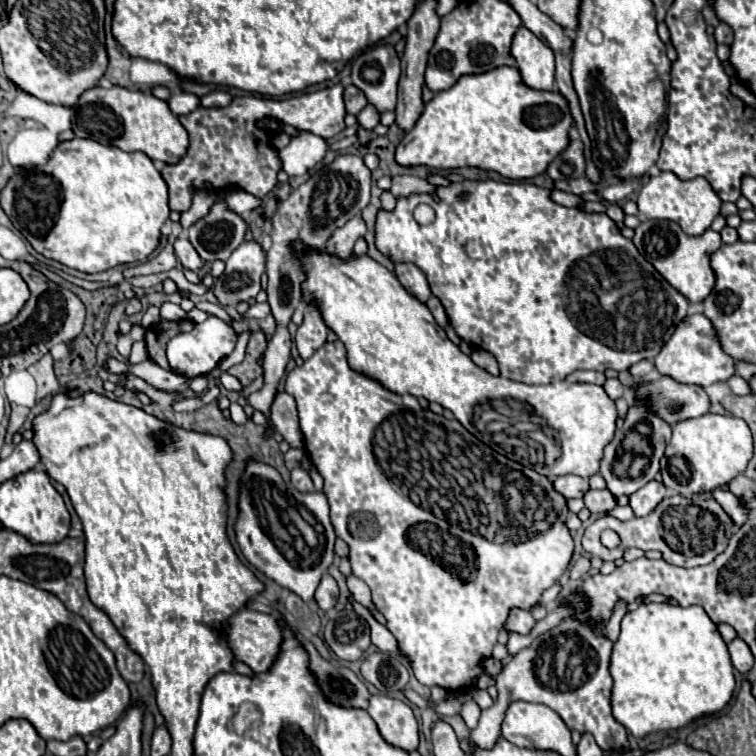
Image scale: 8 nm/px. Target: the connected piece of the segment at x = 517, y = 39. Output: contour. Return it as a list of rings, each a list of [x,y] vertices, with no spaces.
[[[520,27],[514,35],[512,57],[518,63],[522,81],[530,89],[554,91],[554,51],[526,27]]]

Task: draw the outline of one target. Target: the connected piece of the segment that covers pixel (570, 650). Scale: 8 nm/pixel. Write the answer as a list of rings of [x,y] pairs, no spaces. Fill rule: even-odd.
[[[564,621],[556,629],[544,633],[528,649],[514,655],[512,661],[496,675],[498,699],[490,709],[482,711],[480,723],[472,731],[472,741],[482,745],[482,749],[492,749],[494,741],[502,737],[500,725],[510,701],[528,701],[548,705],[570,729],[592,733],[602,751],[628,747],[626,729],[614,721],[614,715],[610,713],[610,653],[612,643],[602,633],[592,631],[580,621]]]

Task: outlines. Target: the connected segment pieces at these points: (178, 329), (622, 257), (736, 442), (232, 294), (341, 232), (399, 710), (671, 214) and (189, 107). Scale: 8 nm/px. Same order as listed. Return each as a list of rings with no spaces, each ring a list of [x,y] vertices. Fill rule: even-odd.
[[[182,319],[182,321],[160,321],[160,323],[152,325],[150,329],[146,329],[146,335],[144,335],[148,357],[156,365],[160,365],[162,369],[176,373],[174,369],[170,369],[170,365],[166,361],[166,343],[174,335],[184,333],[184,331],[190,331],[190,329],[194,329],[194,323],[190,319]]]
[[[462,181],[462,183],[452,183],[450,187],[438,187],[438,199],[432,199],[430,195],[410,195],[406,199],[398,199],[396,209],[392,213],[380,211],[376,219],[376,247],[384,253],[390,255],[392,261],[406,261],[418,265],[424,275],[428,277],[430,289],[436,297],[440,297],[450,323],[454,325],[456,333],[468,341],[470,345],[478,349],[490,351],[498,363],[500,363],[500,375],[522,381],[522,383],[550,383],[554,379],[564,379],[576,369],[594,369],[594,371],[606,371],[606,369],[616,369],[616,371],[626,371],[632,363],[638,363],[642,359],[654,359],[664,343],[672,337],[676,325],[686,317],[688,301],[684,295],[680,295],[676,289],[670,287],[670,283],[656,273],[656,269],[640,257],[638,249],[630,239],[624,239],[620,235],[620,229],[616,223],[606,215],[606,213],[584,213],[580,209],[568,209],[562,205],[556,205],[550,199],[550,191],[528,185],[528,183],[502,183],[502,181]],[[426,203],[436,211],[436,219],[430,225],[420,225],[414,219],[414,209],[416,205]]]
[[[706,413],[698,419],[678,421],[678,425],[674,425],[672,439],[660,461],[662,483],[684,497],[690,497],[694,493],[708,493],[716,487],[728,485],[730,479],[746,469],[750,459],[752,435],[748,425],[732,415]]]
[[[244,241],[226,261],[226,271],[214,283],[214,295],[222,305],[236,305],[260,293],[266,255],[256,241]]]
[[[360,217],[350,219],[344,227],[336,229],[336,233],[330,237],[328,245],[326,245],[326,253],[330,253],[332,257],[338,257],[342,261],[348,261],[352,255],[352,247],[354,243],[364,237],[366,233],[366,225]]]
[[[372,695],[368,713],[390,745],[406,751],[418,749],[418,721],[404,701],[388,695]]]
[[[662,171],[656,177],[650,177],[650,181],[642,187],[638,195],[638,209],[644,217],[676,221],[688,235],[702,235],[718,217],[720,205],[722,201],[718,199],[718,195],[704,177],[680,181],[674,173],[666,173],[666,171]]]
[[[178,93],[178,95],[172,95],[168,105],[174,115],[186,115],[198,107],[198,97],[192,93]]]

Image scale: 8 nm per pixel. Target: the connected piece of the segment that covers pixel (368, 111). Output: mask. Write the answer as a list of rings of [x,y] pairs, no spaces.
[[[366,105],[360,113],[358,113],[358,123],[364,129],[374,129],[380,123],[380,113],[378,109],[374,109],[374,105]]]

